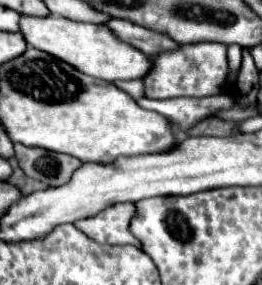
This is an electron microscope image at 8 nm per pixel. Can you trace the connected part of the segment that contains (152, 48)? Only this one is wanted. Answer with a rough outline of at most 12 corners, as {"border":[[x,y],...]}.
{"border":[[111,19],[123,41],[137,45],[147,55],[181,47],[165,33],[139,27],[123,19]]}

